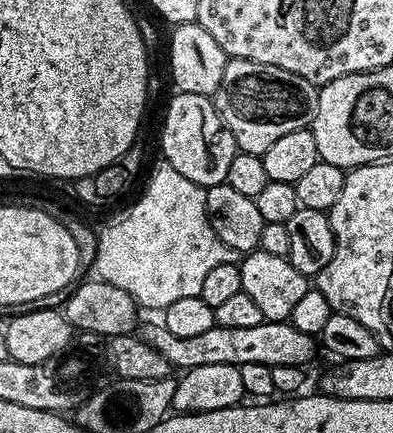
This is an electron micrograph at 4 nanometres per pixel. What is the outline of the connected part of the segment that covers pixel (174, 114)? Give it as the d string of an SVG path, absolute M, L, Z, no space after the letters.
M179 92L168 102L167 113L163 116L162 159L173 166L177 174L185 174L189 182L204 190L222 184L227 179L229 162L233 162L236 151L233 134L221 122L212 97Z

